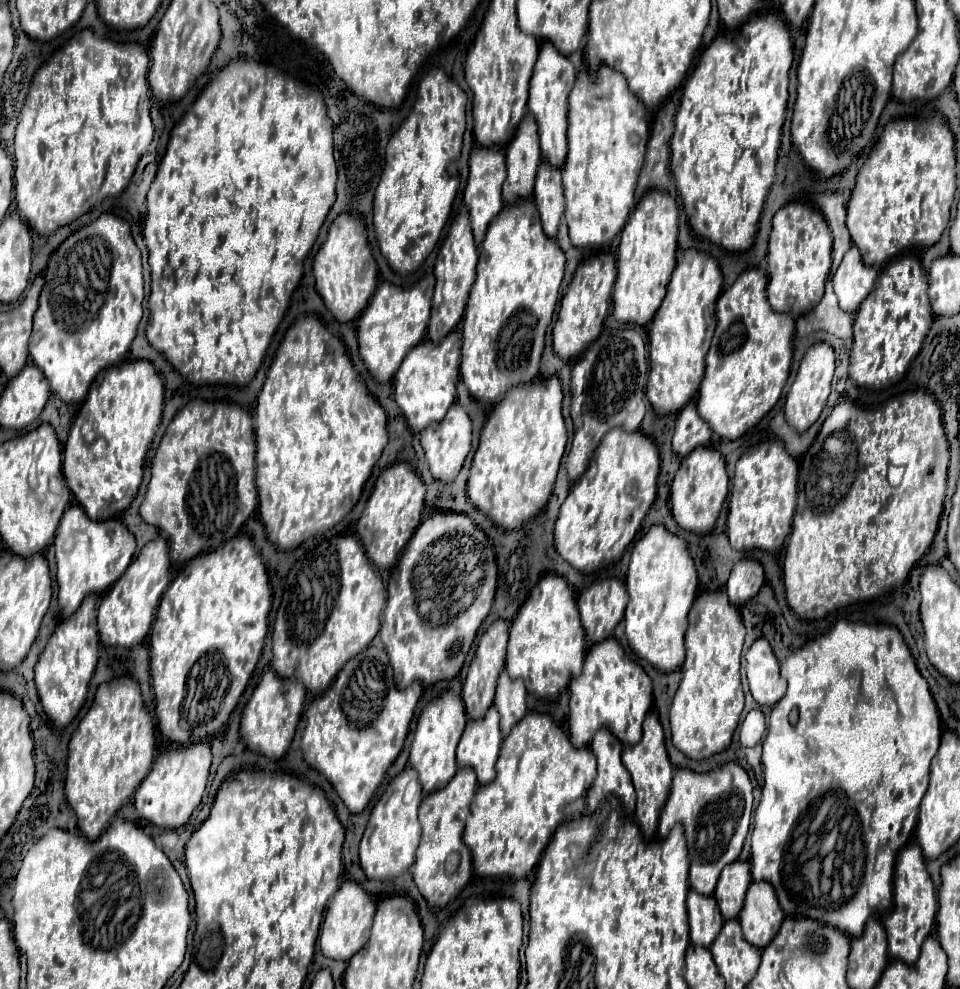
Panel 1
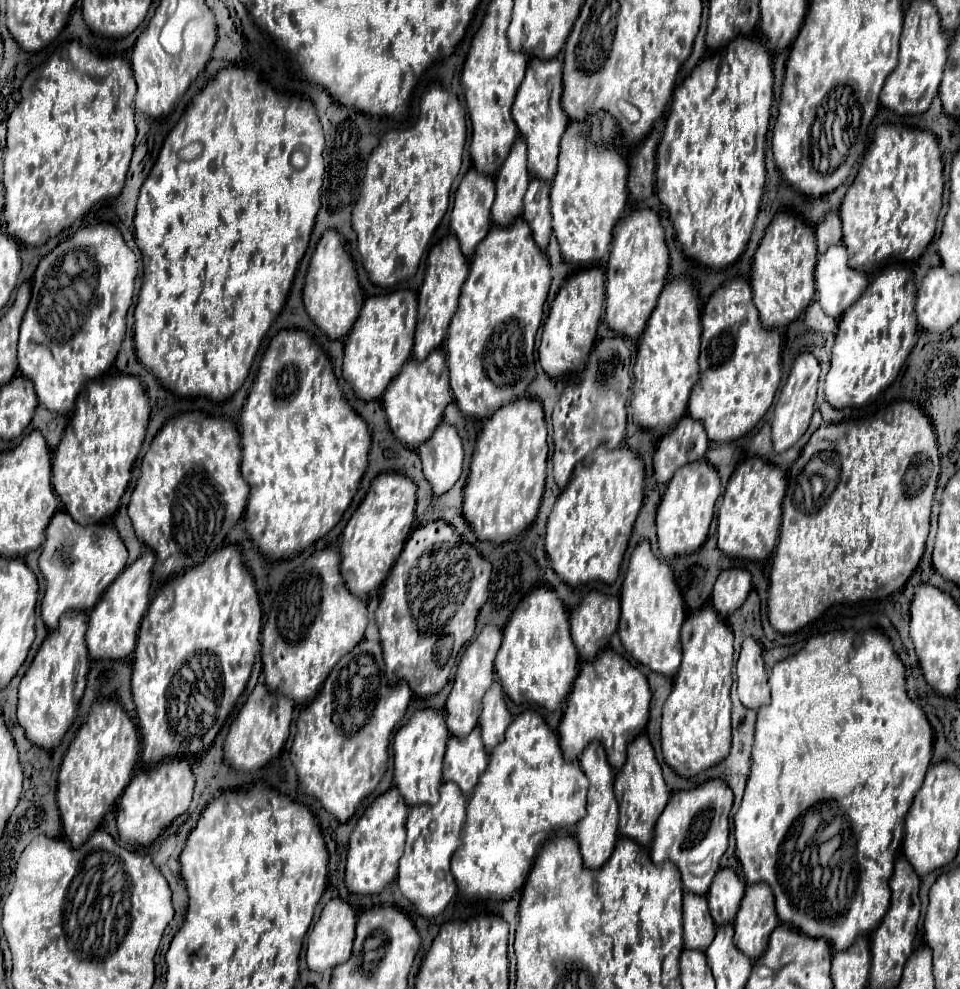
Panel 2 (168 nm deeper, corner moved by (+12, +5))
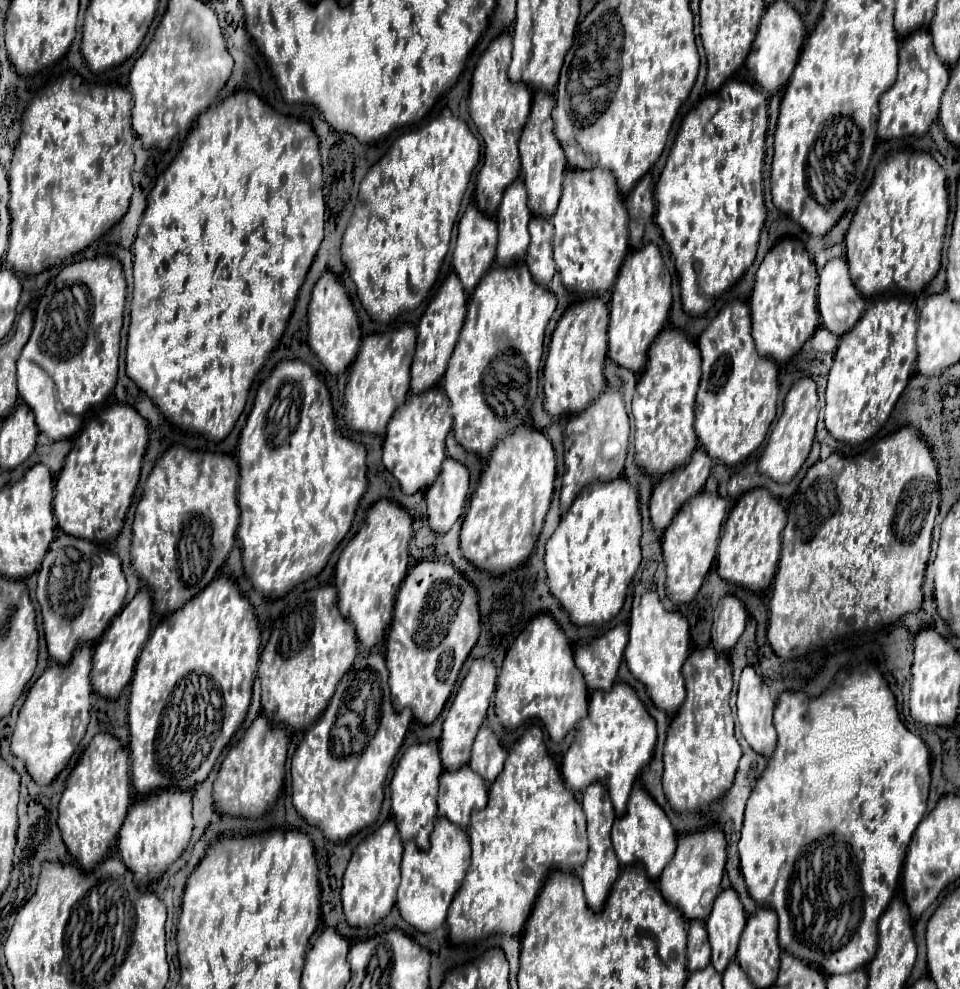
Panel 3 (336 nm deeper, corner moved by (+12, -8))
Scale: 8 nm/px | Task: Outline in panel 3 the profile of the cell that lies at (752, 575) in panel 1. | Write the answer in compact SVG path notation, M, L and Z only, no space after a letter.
M724 596L714 610L712 648L718 654L728 654L742 636L748 622L748 612L736 596Z

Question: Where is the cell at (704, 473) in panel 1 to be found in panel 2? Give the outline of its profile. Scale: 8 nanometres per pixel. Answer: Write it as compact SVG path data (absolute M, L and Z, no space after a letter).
M700 461L696 469L680 469L668 483L658 513L656 513L656 527L658 527L658 547L660 553L670 555L688 555L700 549L706 541L710 521L714 517L714 505L720 495L720 477L718 471L708 463Z

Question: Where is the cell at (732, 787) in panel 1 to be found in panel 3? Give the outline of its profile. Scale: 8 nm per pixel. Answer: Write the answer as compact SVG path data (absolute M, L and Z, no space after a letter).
M708 828L706 832L678 836L676 854L674 854L672 862L664 868L664 872L658 880L658 888L660 888L660 892L664 892L664 898L670 904L676 904L676 908L680 908L680 912L684 912L686 920L706 920L712 912L714 898L720 890L720 882L724 876L724 864L726 864L726 838L720 828Z

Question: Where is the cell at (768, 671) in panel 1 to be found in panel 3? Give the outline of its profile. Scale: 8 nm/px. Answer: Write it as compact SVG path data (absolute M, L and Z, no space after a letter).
M746 666L740 676L738 720L746 742L766 760L774 754L776 748L776 730L772 724L774 708L776 702L772 700L768 686L752 666Z

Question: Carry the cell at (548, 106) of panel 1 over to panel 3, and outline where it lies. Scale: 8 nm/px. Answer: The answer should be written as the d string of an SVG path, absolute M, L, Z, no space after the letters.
M534 92L534 102L532 102L532 112L530 118L524 126L522 138L520 138L520 158L522 158L522 178L524 186L528 192L528 206L532 216L544 216L550 218L552 212L558 208L558 200L562 194L562 180L564 180L564 170L566 170L566 160L564 160L564 150L560 148L560 142L554 136L554 120L552 120L552 110L554 110L554 96L548 92Z

